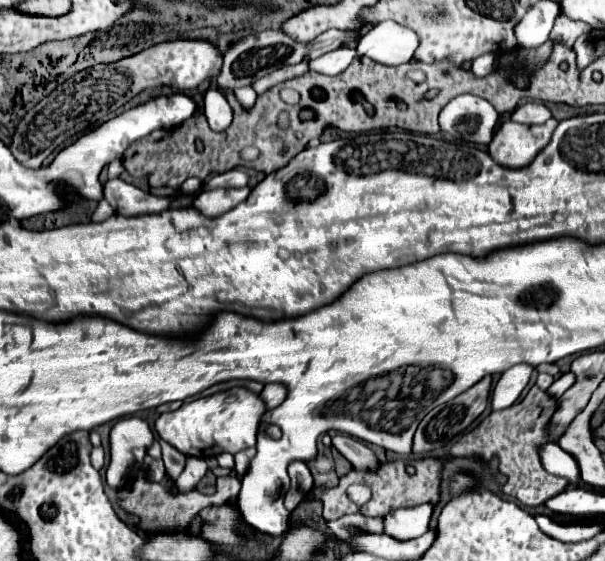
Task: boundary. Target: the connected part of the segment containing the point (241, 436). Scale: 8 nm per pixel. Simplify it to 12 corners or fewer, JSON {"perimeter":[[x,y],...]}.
{"perimeter":[[244,387],[182,403],[154,425],[190,457],[256,447],[264,401]]}

